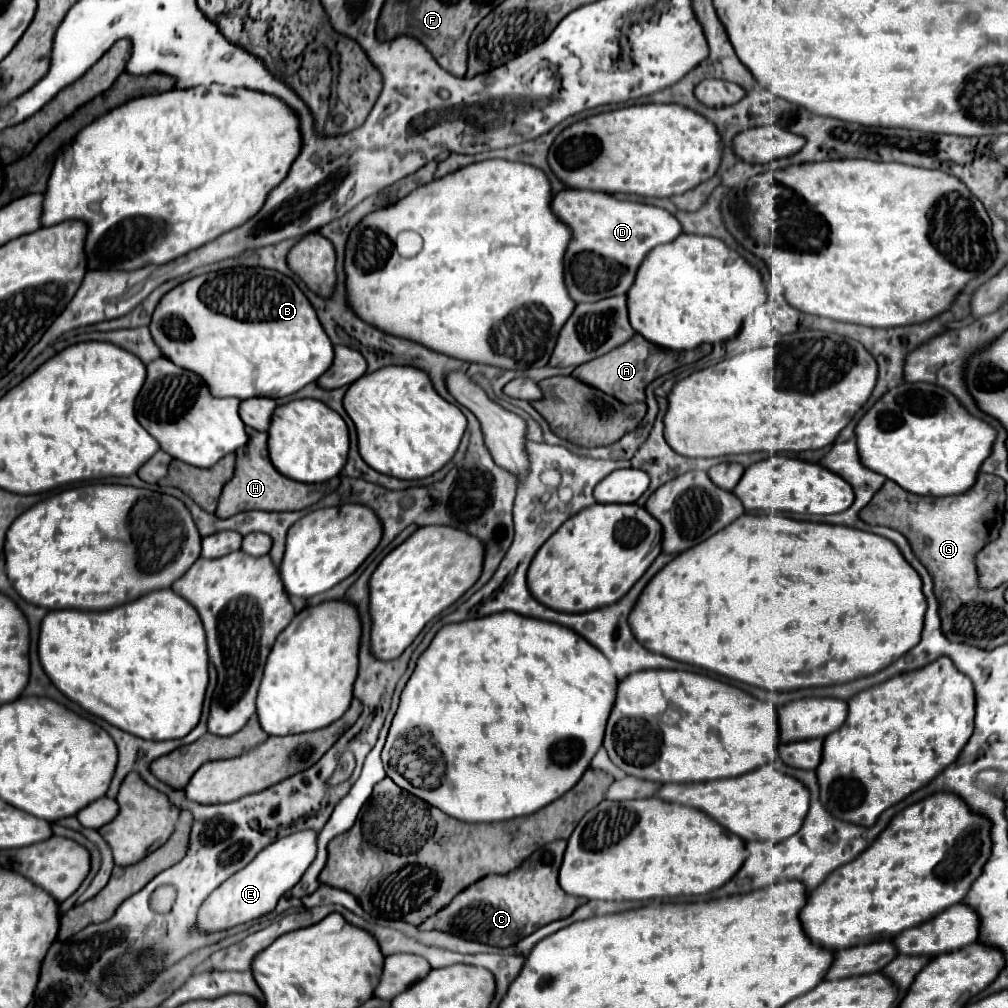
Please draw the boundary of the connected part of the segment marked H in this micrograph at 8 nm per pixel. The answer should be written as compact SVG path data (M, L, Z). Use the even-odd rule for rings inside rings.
M248 428L248 438L250 438L248 444L244 448L236 450L234 478L228 482L228 486L224 486L218 508L216 508L216 514L220 518L230 518L230 516L234 516L238 512L246 512L246 510L266 510L266 512L304 510L338 488L338 484L340 484L338 478L324 482L324 486L322 486L322 484L304 484L304 482L296 482L296 480L282 476L268 458L268 434Z

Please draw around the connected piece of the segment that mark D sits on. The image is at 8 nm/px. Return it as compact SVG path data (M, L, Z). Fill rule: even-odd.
M566 188L554 194L552 210L574 232L564 256L564 280L574 302L596 302L626 294L648 252L682 234L676 216L664 208L618 200L604 192Z

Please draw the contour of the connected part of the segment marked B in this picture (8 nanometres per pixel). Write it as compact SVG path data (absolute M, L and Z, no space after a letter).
M226 268L178 284L154 310L150 332L168 360L200 374L210 392L220 398L284 398L302 390L310 382L316 382L334 360L332 342L324 334L310 300L290 276L266 268Z

